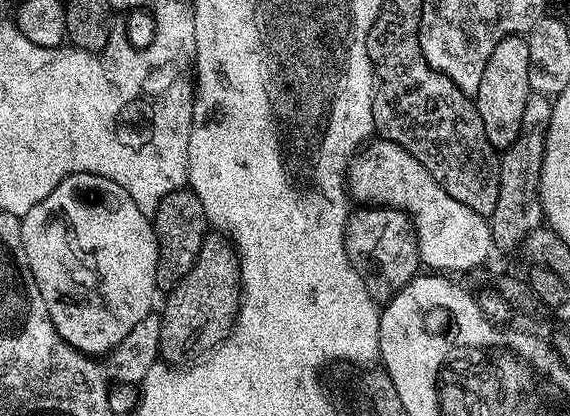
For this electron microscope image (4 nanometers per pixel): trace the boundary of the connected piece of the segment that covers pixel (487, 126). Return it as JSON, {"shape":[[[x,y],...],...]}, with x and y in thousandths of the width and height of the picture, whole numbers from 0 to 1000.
{"shape":[[[921,84],[888,87],[870,101],[870,120],[856,130],[856,159],[849,159],[849,188],[842,188],[842,216],[835,226],[839,272],[849,293],[849,322],[856,322],[856,341],[870,361],[884,361],[905,341],[905,322],[912,322],[912,284],[919,274],[919,245],[930,233],[930,190],[926,188],[926,94]]]}

